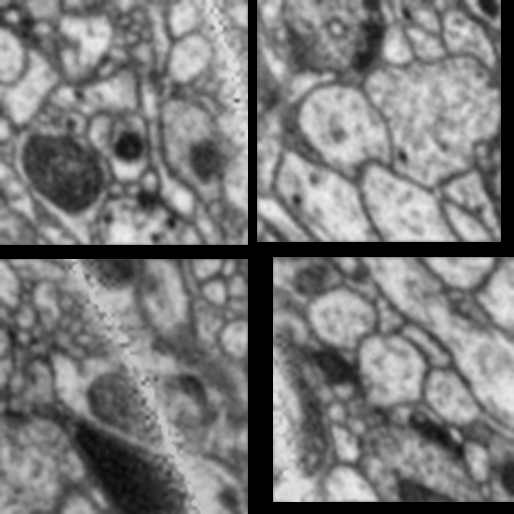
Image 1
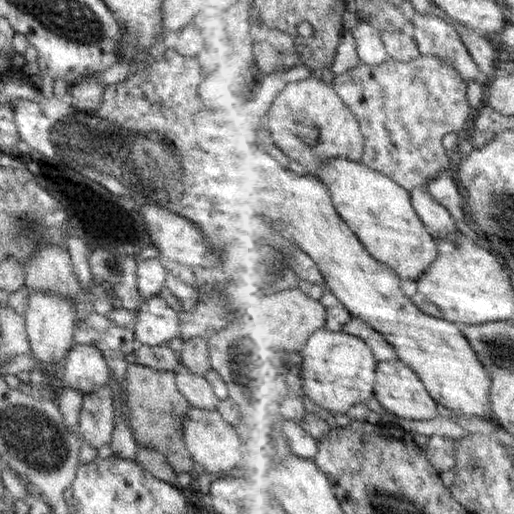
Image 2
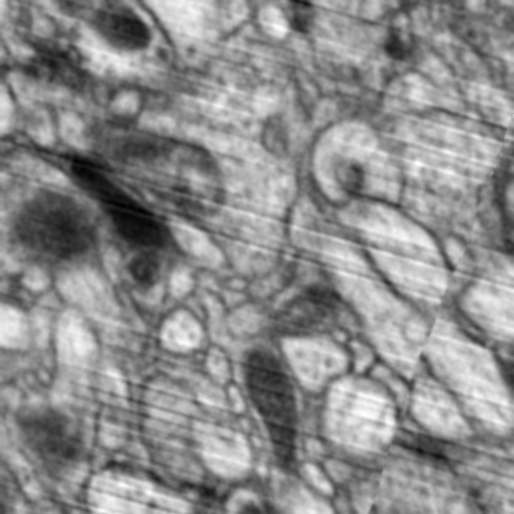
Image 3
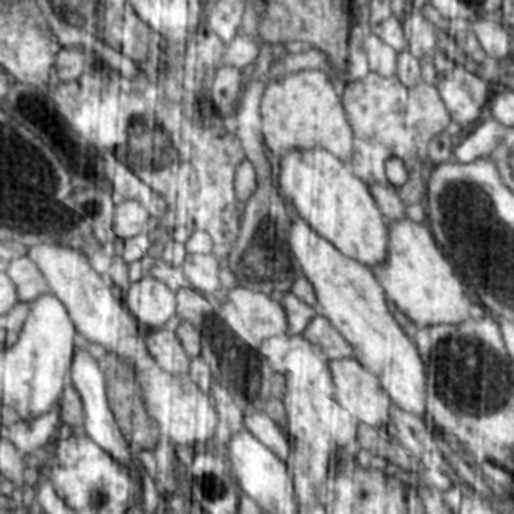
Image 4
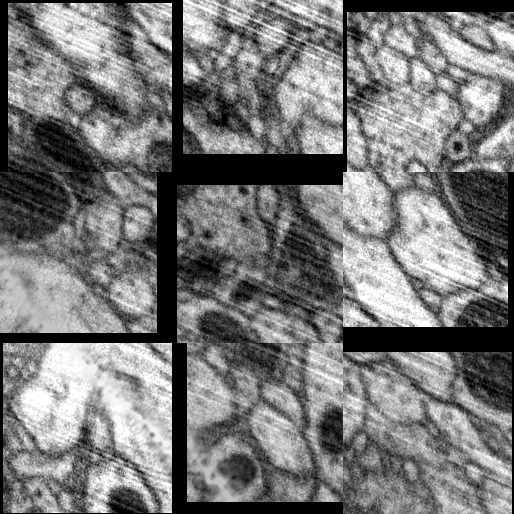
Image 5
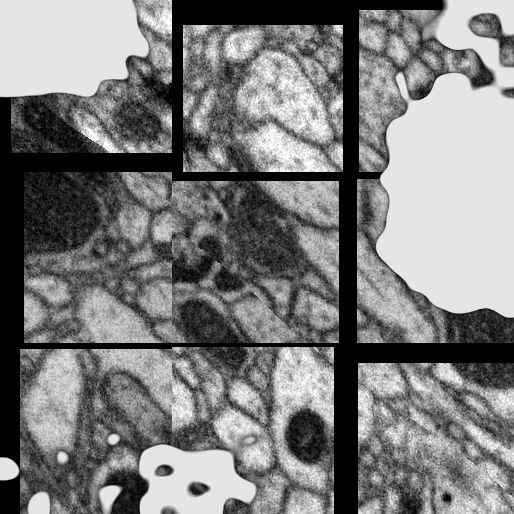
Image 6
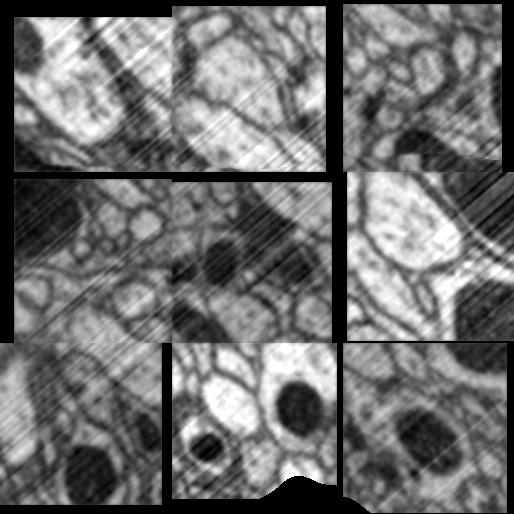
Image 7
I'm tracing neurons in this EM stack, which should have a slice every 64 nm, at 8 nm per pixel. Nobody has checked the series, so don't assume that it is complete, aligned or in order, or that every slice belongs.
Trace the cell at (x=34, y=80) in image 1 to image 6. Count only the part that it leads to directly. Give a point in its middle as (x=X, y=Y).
(x=56, y=292)

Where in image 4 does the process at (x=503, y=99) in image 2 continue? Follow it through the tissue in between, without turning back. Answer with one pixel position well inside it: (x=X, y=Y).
(x=506, y=107)

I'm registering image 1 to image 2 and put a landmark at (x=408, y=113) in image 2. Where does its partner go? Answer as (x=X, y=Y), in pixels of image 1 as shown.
(x=439, y=116)

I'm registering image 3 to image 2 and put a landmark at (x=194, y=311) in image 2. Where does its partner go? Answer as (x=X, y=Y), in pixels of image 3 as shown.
(x=218, y=324)

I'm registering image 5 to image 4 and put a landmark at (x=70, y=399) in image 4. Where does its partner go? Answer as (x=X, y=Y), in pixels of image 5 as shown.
(x=95, y=420)

